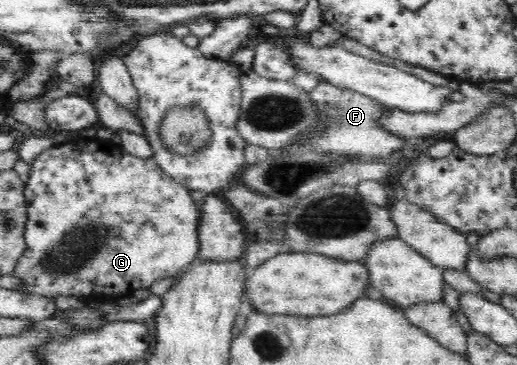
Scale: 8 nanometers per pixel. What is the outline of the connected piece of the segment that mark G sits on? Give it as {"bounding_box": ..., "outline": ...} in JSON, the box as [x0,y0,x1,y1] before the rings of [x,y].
{"bounding_box":[16,135,200,300],"outline":[[[106,135],[98,137],[96,140],[90,140],[90,144],[82,140],[72,140],[72,144],[56,145],[56,148],[46,149],[42,152],[36,162],[32,164],[32,176],[26,180],[24,186],[24,197],[26,197],[26,213],[28,213],[28,222],[24,224],[24,254],[22,260],[16,260],[16,276],[24,280],[24,292],[34,292],[42,294],[40,297],[54,298],[58,294],[74,294],[74,296],[88,296],[88,298],[100,298],[104,300],[114,300],[118,294],[129,294],[132,290],[148,289],[156,280],[176,276],[180,270],[190,266],[200,250],[196,236],[196,226],[200,220],[200,209],[196,208],[196,202],[190,195],[190,190],[183,184],[176,182],[169,174],[160,169],[158,165],[149,158],[136,157],[124,151],[119,145],[104,146]]]}

